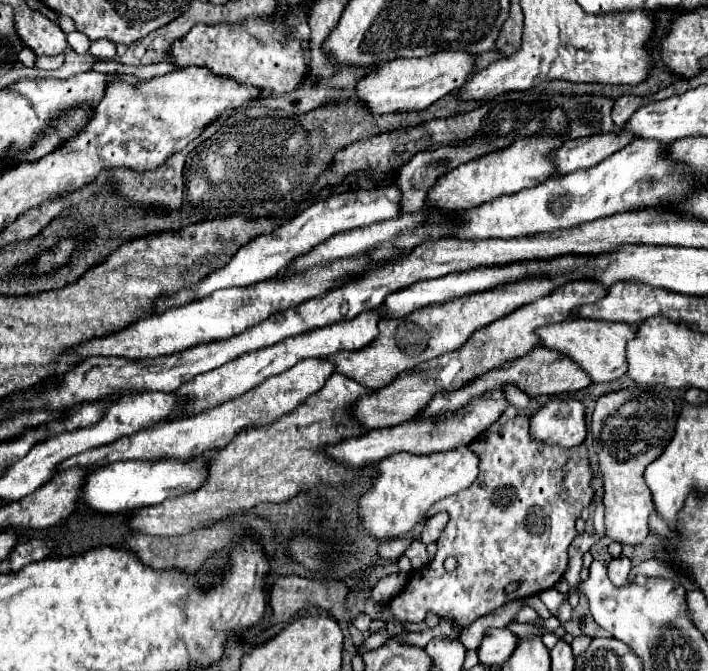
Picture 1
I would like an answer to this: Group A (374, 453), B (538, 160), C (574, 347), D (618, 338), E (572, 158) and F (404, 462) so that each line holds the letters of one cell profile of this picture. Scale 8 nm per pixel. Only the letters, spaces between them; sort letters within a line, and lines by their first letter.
A
B
C D
E
F

